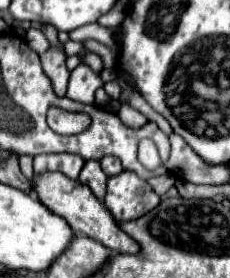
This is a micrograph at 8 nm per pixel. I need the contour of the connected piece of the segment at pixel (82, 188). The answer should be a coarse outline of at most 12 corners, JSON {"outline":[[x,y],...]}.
{"outline":[[34,175],[38,199],[68,225],[136,255],[108,207],[80,181]]}

